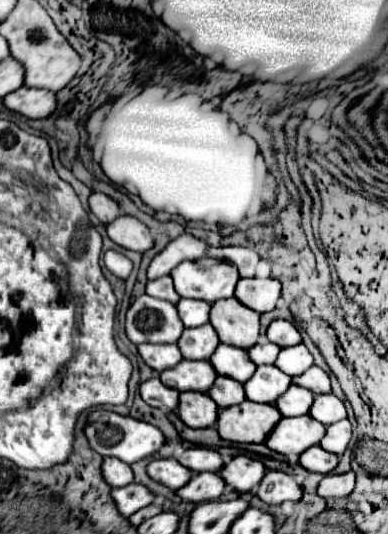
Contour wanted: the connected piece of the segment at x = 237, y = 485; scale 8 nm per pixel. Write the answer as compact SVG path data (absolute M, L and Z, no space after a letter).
M236 456L220 470L226 484L236 492L254 492L266 474L266 466L260 460L248 456Z

